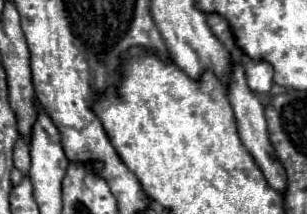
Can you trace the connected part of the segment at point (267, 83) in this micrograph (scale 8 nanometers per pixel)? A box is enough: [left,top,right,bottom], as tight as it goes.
[241,56,273,92]

